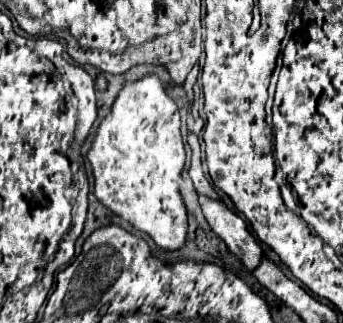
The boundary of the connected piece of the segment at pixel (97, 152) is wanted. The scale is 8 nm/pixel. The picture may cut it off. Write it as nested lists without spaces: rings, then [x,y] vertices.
[[[146,76],[136,82],[126,82],[118,94],[112,112],[102,120],[96,146],[88,152],[88,160],[94,172],[94,194],[114,214],[130,222],[134,228],[152,236],[156,246],[164,250],[180,250],[186,244],[186,210],[180,194],[182,168],[184,168],[184,144],[180,136],[180,112],[178,104],[166,96],[158,76]]]

